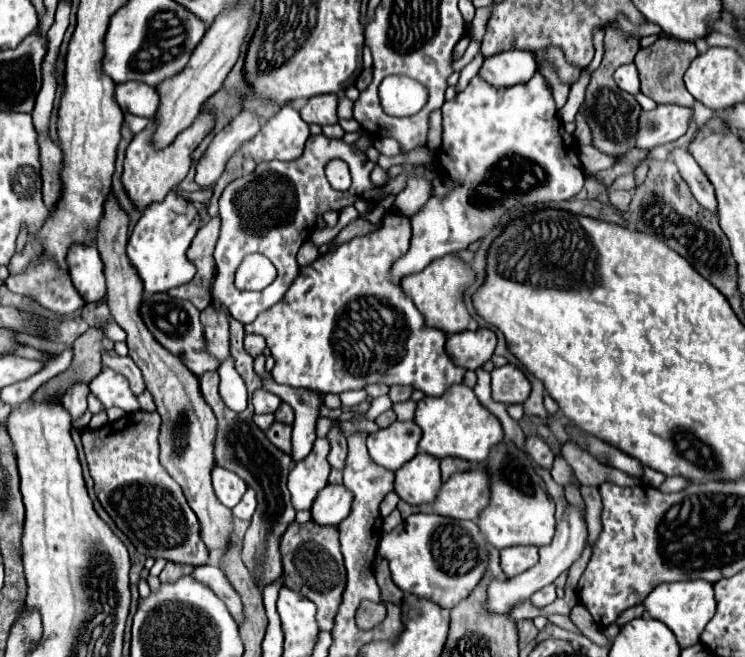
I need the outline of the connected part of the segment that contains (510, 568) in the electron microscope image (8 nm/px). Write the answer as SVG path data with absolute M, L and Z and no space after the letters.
M511 546L501 550L501 568L507 574L507 578L513 578L527 568L535 566L539 560L537 546Z

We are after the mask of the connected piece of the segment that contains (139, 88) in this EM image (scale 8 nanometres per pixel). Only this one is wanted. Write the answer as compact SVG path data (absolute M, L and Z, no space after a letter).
M123 82L115 86L115 102L123 112L151 118L155 114L155 104L159 104L159 94L147 84Z

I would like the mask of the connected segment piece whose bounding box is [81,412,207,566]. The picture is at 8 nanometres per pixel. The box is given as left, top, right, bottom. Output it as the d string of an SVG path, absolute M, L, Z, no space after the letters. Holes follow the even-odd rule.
M137 412L97 430L83 430L81 440L95 482L95 494L113 518L117 528L133 542L137 552L151 558L165 558L177 564L207 564L207 546L201 540L201 526L189 508L181 486L159 464L159 424L157 412ZM117 432L135 432L119 436Z

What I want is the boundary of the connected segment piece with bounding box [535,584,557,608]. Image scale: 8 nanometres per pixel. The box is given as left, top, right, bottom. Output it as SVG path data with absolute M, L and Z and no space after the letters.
M549 584L547 588L541 588L541 590L539 590L539 604L535 604L535 606L537 606L537 608L545 608L545 606L549 606L555 598L557 598L557 596L555 596L555 586Z

